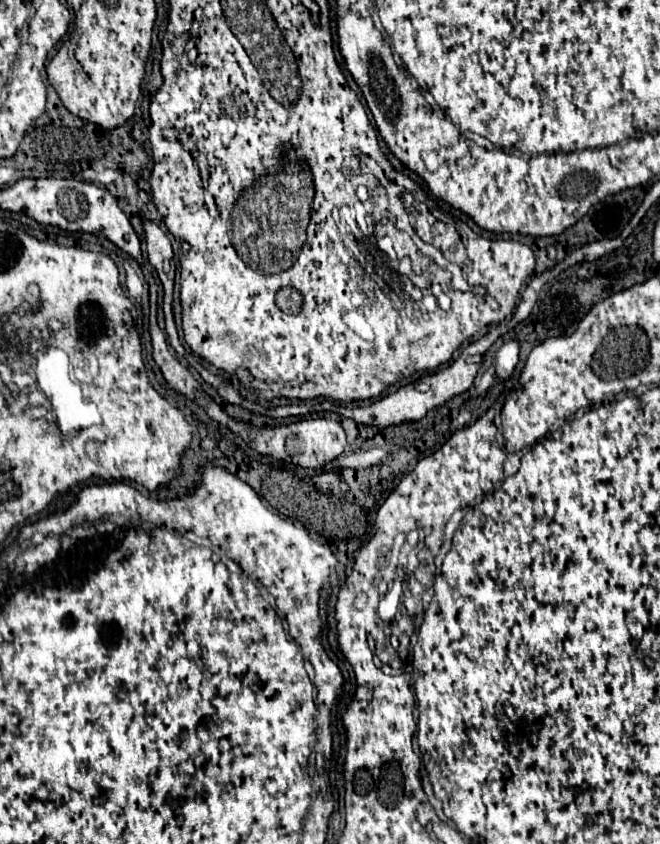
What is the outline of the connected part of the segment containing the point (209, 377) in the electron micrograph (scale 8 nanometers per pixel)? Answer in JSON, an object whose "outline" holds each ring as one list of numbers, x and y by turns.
{"outline":[[142,219,144,223,144,239,146,239,146,253,148,253,148,261,152,263,152,267,156,269,158,273,158,279,162,281,162,287,164,287,164,319,166,319,166,333,168,333,168,341,170,345,176,349,176,353,180,357,184,357,200,375,202,379,212,385,214,389,220,387,220,381,222,377,220,375,214,375,210,373,208,369,204,369,180,343,178,339,178,331,176,331,176,325,174,325,174,317,172,317,172,289,174,289,174,261,172,261,172,245,168,241,168,237,164,235,164,231,152,223,152,221,146,221]]}

